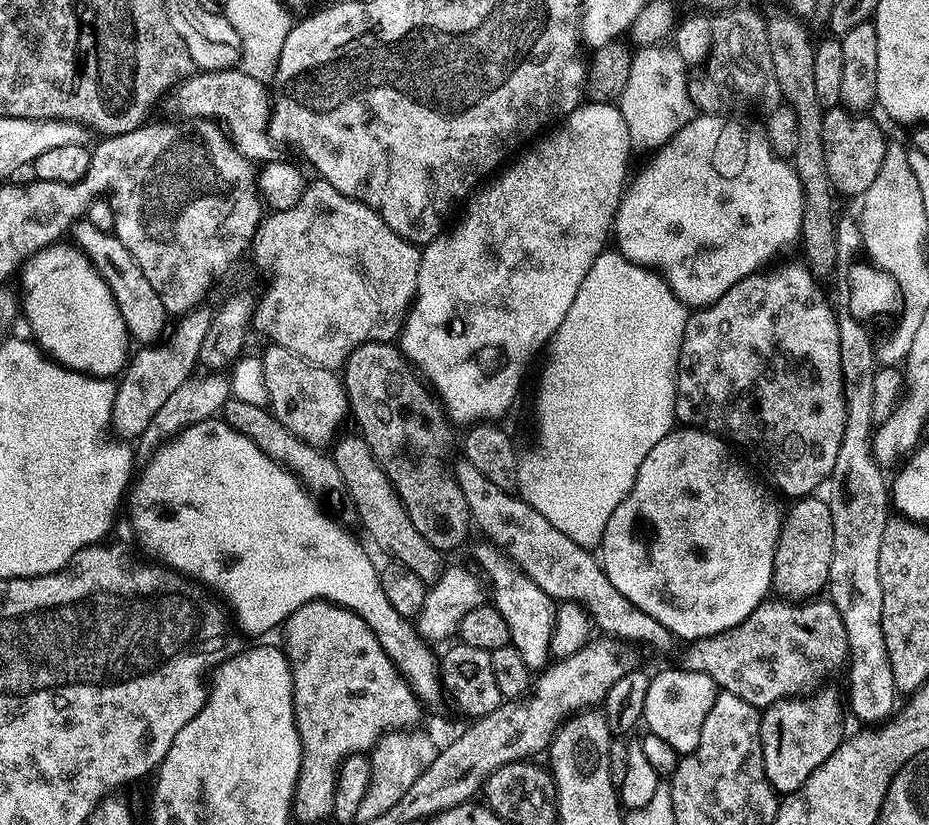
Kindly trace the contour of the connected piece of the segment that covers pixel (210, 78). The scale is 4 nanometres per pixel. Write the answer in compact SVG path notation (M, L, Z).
M240 68L216 72L202 70L183 78L178 85L179 92L178 108L196 106L196 120L214 118L222 122L232 146L247 160L267 162L273 159L274 146L266 133L271 105L262 82L248 76Z

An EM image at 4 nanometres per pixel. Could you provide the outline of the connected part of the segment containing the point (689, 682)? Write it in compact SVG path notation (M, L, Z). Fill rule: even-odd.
M680 666L668 668L649 679L643 723L648 723L647 731L651 735L670 742L677 754L690 753L698 746L702 722L706 722L706 714L714 706L717 691L716 684L706 674L689 672Z

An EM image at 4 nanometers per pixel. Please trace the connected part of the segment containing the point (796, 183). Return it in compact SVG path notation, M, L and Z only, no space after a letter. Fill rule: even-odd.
M696 114L692 121L681 123L678 131L671 133L668 140L660 148L660 153L651 162L644 176L625 193L620 202L620 208L616 211L616 222L614 225L614 244L628 259L645 267L657 268L664 280L672 287L675 294L683 303L692 310L713 304L730 286L755 276L761 271L760 268L767 260L772 260L783 248L788 248L792 243L799 241L802 230L802 216L804 214L804 190L800 185L800 178L795 168L787 159L781 158L772 143L763 123L756 124L753 128L744 129L739 124L739 119L727 116L705 116Z

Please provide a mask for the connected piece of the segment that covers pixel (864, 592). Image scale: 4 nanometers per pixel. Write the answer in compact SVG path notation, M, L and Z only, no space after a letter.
M846 300L841 301L835 314L847 416L837 461L834 462L834 470L828 479L828 501L834 525L828 598L846 626L849 652L846 661L848 704L858 719L868 723L865 725L880 726L897 711L898 693L882 634L882 589L878 575L882 534L890 519L888 482L887 479L884 480L881 472L883 469L872 450L872 434L876 422L873 414L874 378L878 361L874 340L871 340L866 328L868 326L852 314L850 304Z

